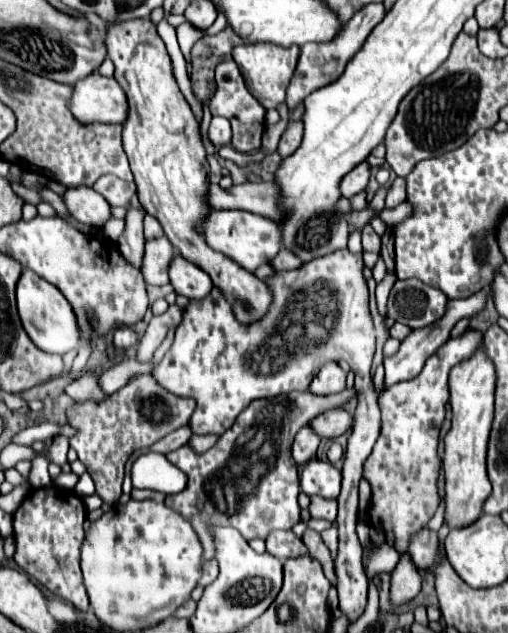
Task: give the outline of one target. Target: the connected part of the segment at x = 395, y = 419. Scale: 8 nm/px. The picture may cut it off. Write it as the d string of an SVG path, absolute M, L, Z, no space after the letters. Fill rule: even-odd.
M469 329L463 335L449 339L435 355L431 355L423 371L411 379L397 383L379 395L381 409L381 435L373 447L373 453L363 465L363 477L371 485L371 501L367 511L367 523L383 531L393 531L395 549L399 555L407 551L411 535L419 533L435 515L441 497L437 491L441 461L437 457L439 429L445 419L445 405L449 401L447 377L449 371L471 357L483 343L483 333ZM379 521L379 525L377 525Z

